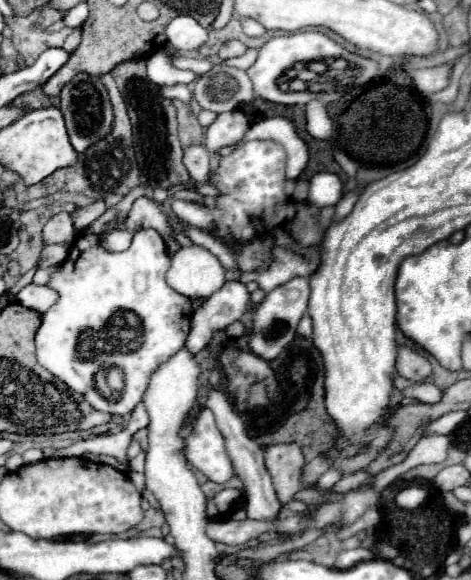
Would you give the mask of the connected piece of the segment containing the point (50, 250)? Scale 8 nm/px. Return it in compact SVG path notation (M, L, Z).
M46 245L46 249L42 251L42 257L38 259L38 267L46 267L46 265L52 265L52 263L62 263L68 255L72 245Z

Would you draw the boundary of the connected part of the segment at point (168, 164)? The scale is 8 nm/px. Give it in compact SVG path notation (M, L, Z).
M124 61L118 65L112 75L116 77L118 89L128 105L128 113L134 127L136 137L136 155L138 165L148 177L148 185L170 189L178 183L190 183L188 169L182 163L182 147L178 141L178 123L176 123L176 109L170 99L162 97L160 89L146 79L146 65L144 61Z

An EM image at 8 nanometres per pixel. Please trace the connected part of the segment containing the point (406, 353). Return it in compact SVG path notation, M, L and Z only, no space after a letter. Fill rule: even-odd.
M406 345L398 347L396 369L402 377L406 377L410 381L424 381L432 373L428 359L424 355L420 355L418 351L406 347Z

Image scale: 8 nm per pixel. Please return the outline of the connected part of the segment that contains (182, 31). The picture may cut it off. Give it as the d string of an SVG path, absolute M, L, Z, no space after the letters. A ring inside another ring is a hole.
M180 15L166 27L166 37L178 51L196 51L208 41L208 31L194 17Z

